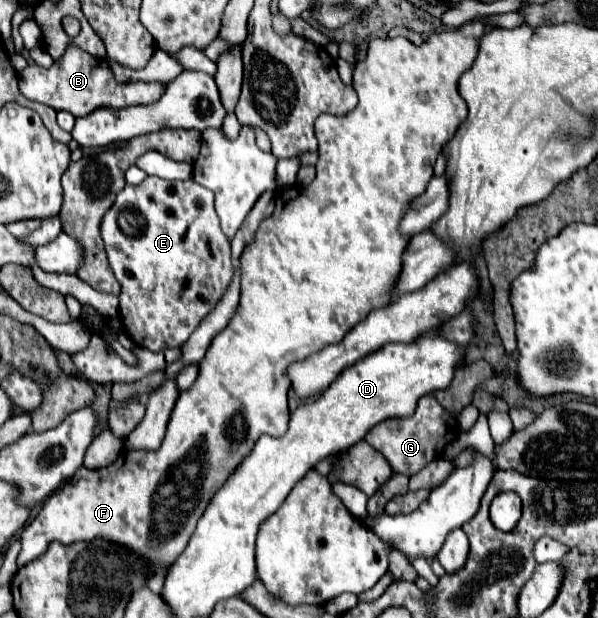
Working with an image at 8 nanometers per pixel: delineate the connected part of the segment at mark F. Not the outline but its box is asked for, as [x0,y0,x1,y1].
[18,21,486,593]

